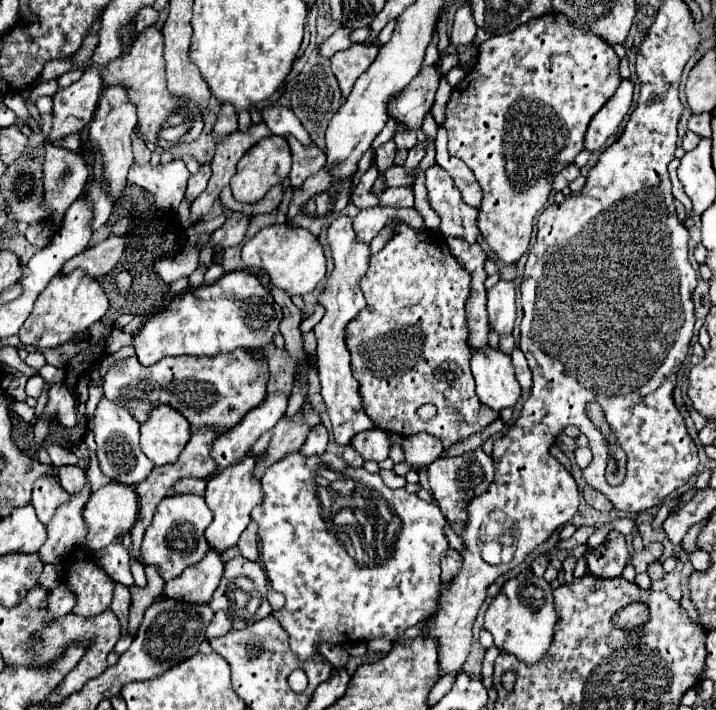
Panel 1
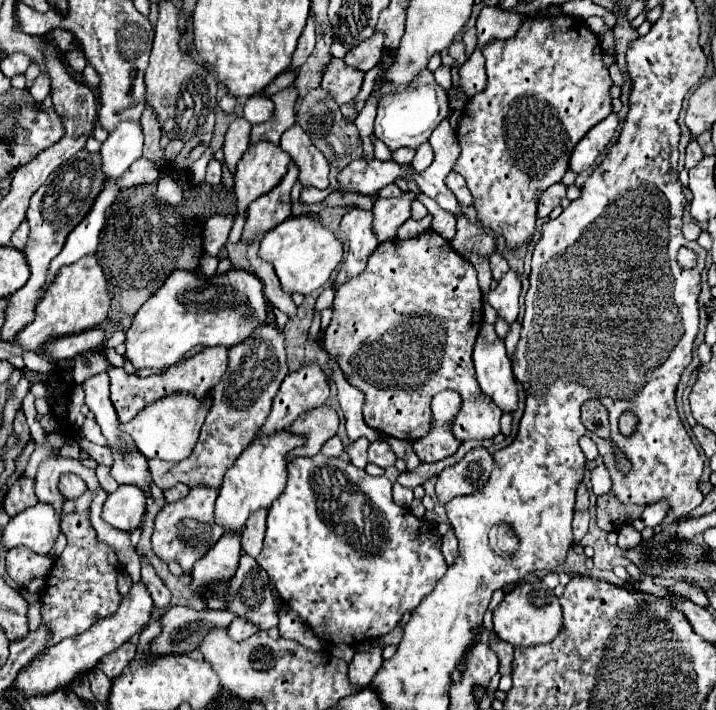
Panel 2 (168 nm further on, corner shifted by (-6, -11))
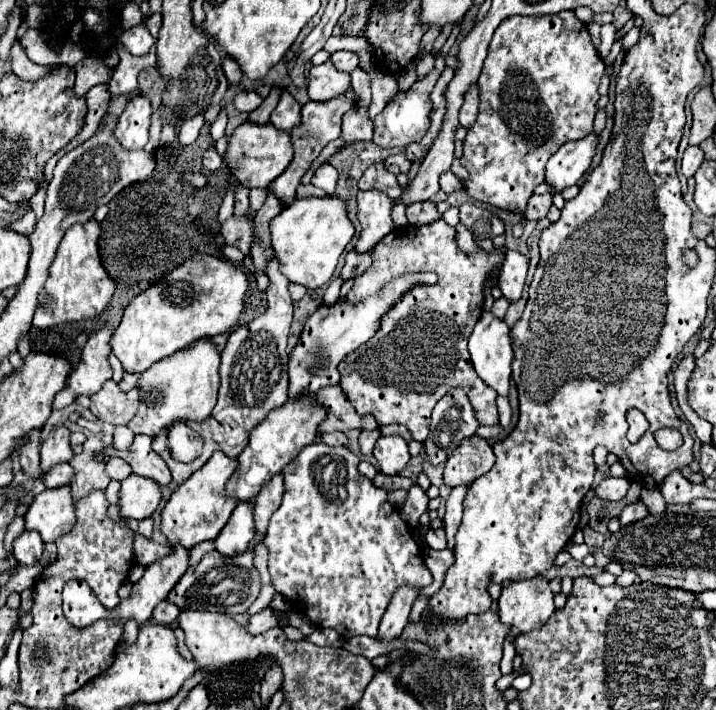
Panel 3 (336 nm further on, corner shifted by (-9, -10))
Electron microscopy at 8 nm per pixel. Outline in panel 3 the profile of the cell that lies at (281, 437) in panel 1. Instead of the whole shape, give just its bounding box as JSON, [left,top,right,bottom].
[316,385,378,441]

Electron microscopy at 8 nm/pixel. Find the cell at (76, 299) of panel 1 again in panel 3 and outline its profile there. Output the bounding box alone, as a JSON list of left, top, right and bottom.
[32,219,114,331]

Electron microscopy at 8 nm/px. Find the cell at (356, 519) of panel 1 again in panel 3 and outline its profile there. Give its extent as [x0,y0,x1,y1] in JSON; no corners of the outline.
[262,443,434,639]

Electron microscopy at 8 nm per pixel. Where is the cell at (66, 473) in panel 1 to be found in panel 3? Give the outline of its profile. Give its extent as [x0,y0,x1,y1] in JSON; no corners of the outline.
[44,463,74,489]

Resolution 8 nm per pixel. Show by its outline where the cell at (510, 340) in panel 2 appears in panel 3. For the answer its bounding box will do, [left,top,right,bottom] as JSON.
[504,297,526,327]

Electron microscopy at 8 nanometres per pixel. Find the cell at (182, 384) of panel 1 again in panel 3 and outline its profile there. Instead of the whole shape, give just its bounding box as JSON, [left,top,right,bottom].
[90,379,140,425]

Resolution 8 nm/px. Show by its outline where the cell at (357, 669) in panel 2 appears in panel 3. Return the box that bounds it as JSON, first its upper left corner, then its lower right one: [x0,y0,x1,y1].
[376,587,418,641]

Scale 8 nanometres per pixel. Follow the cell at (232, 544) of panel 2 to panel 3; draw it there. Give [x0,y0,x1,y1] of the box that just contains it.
[214,503,254,557]

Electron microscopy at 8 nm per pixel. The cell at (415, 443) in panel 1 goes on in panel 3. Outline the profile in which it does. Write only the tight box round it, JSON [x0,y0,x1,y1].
[422,389,478,465]

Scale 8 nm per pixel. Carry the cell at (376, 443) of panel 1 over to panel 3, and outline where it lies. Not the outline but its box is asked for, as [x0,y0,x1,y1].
[374,437,410,475]

